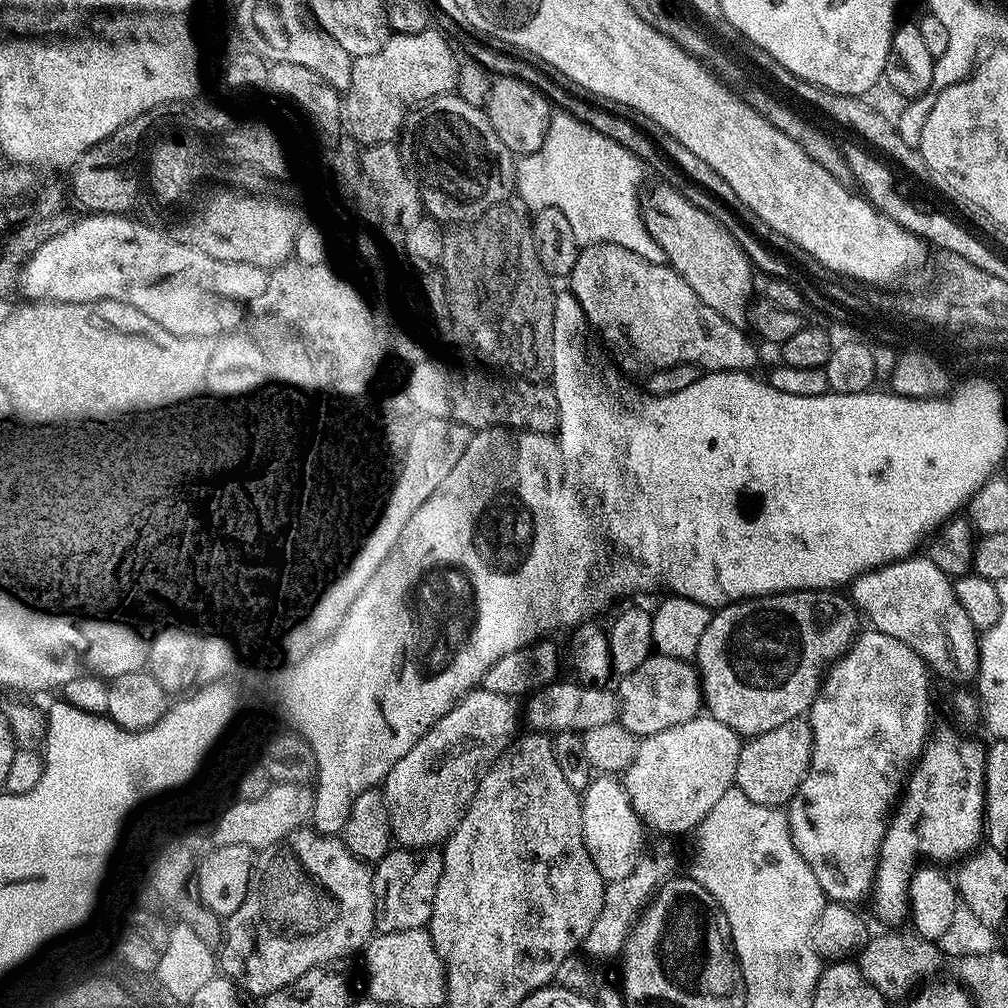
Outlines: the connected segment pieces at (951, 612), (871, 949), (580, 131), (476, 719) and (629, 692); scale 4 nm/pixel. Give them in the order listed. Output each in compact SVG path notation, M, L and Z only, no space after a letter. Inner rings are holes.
M913 554L906 560L895 560L892 564L867 572L852 581L850 599L866 617L867 623L868 620L872 623L869 625L875 631L890 634L890 638L898 638L898 642L906 642L906 646L918 653L937 677L945 676L948 680L977 679L980 670L978 630L958 598L953 577L938 570L927 555Z
M884 930L881 936L873 935L858 953L860 973L888 1002L907 1000L925 981L937 975L935 972L939 970L942 961L942 953L937 944L931 944L929 940L923 940L911 931L900 931L904 930Z
M563 110L553 115L550 126L546 130L546 138L538 150L528 156L520 156L514 164L514 192L533 213L544 208L557 208L566 214L570 227L574 229L574 238L582 246L590 244L613 244L626 246L626 250L634 250L642 258L650 262L665 263L666 257L662 246L647 232L642 215L642 194L640 183L644 180L644 168L640 157L628 148L604 136L590 125L583 124L577 116Z
M476 686L473 692L466 693L459 700L460 697L451 707L439 713L399 753L401 756L393 762L392 769L384 776L382 805L388 813L388 827L397 845L406 848L427 848L439 845L447 838L468 809L468 803L480 784L480 777L517 735L516 708L512 705L515 703L509 697Z
M653 654L632 675L619 682L620 723L635 736L662 734L664 730L690 723L701 715L702 681L699 671L687 660Z

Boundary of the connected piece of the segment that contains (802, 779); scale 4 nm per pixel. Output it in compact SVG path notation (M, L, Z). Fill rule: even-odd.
M803 719L792 721L765 736L755 737L752 753L747 753L738 778L739 791L750 802L758 802L762 806L783 809L792 799L801 795L810 769L814 764L814 741L811 723ZM813 760L813 764L812 764ZM812 764L812 765L811 765ZM808 767L809 772L808 772Z

